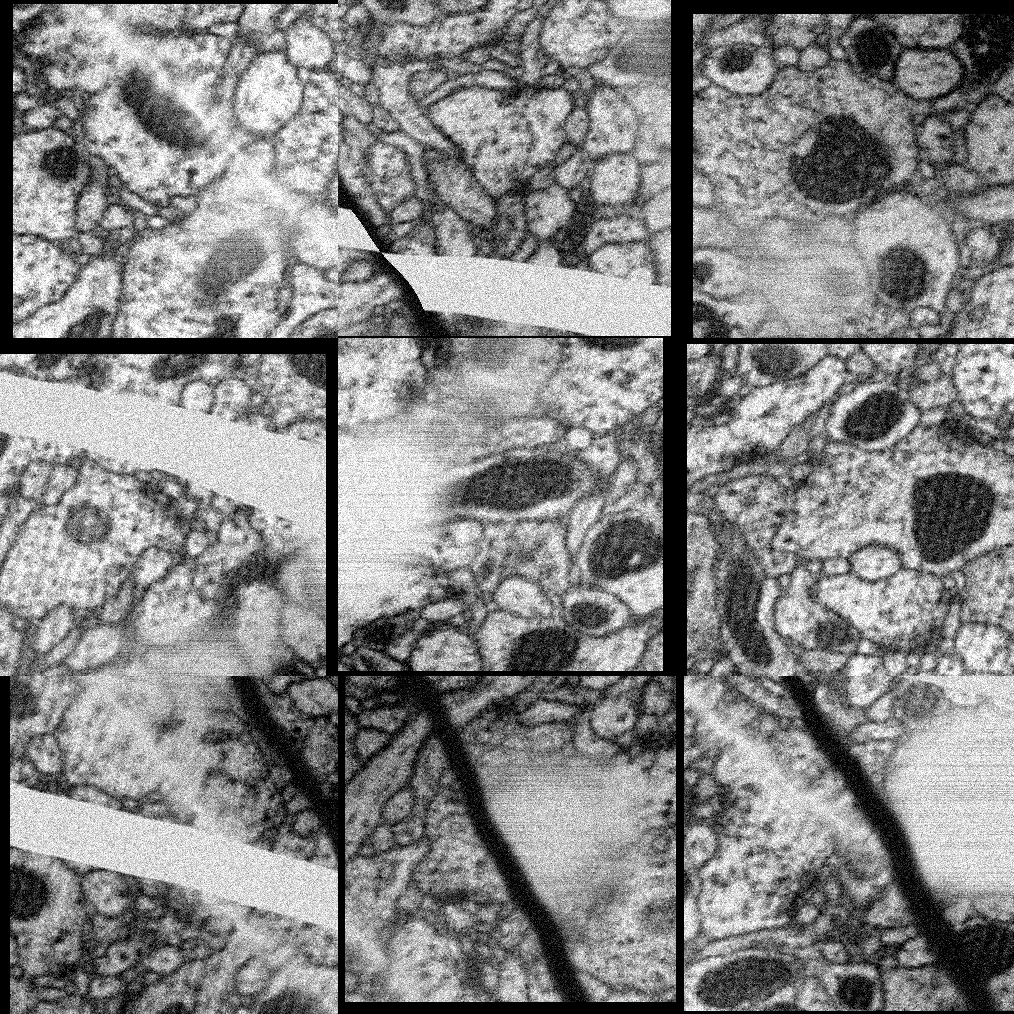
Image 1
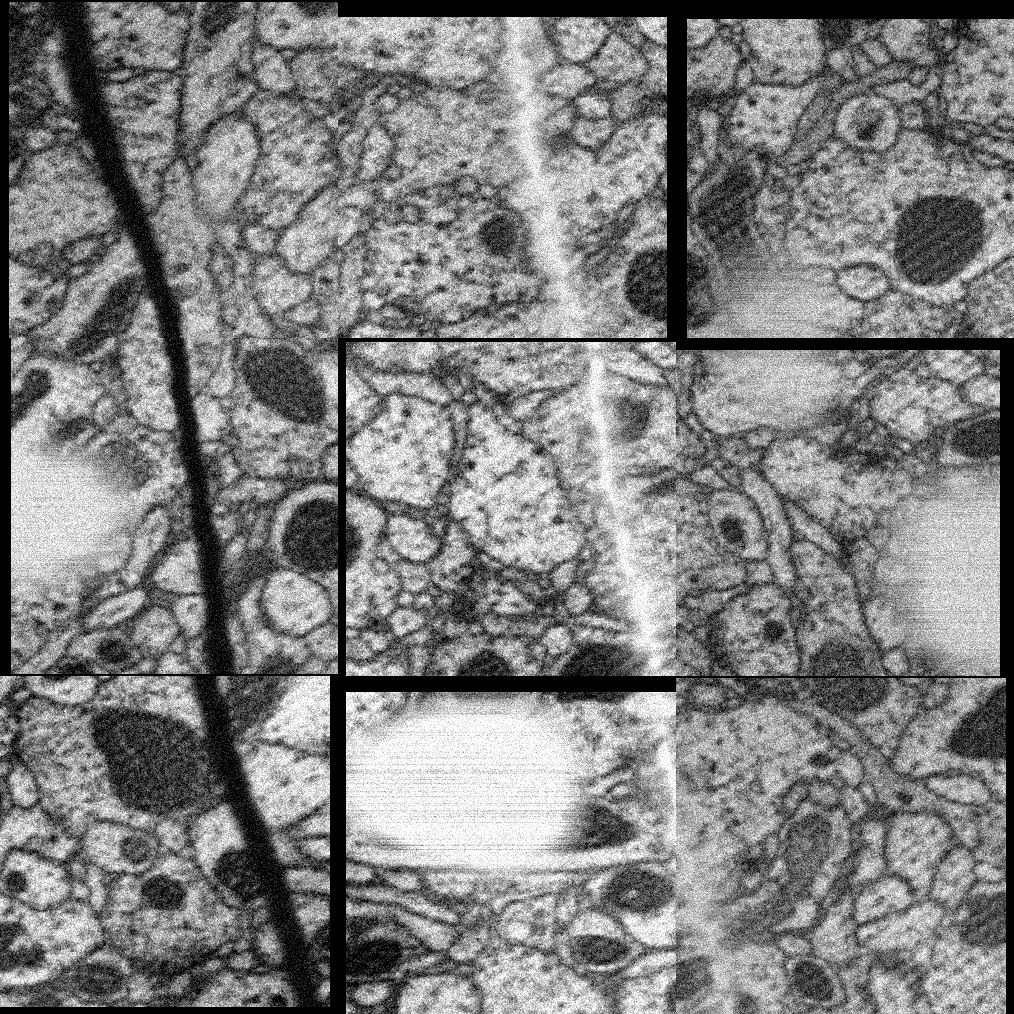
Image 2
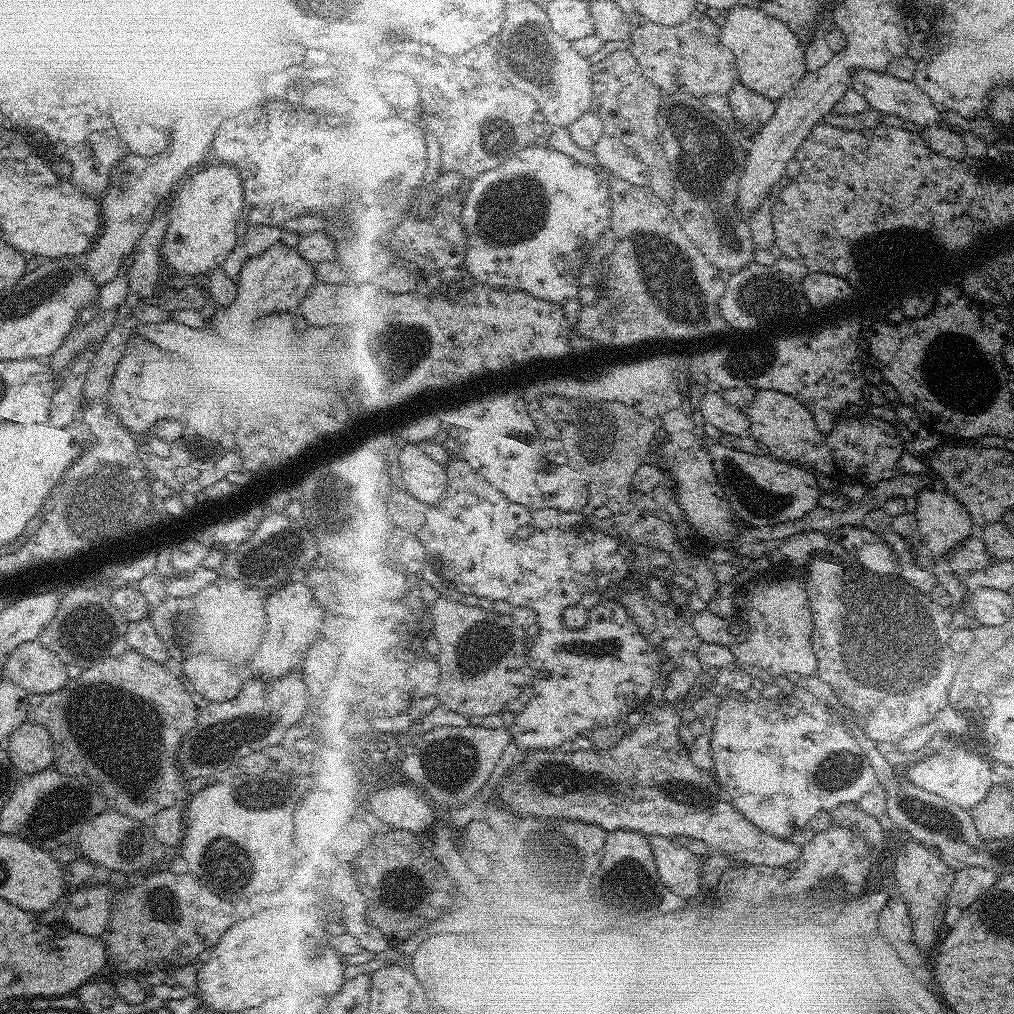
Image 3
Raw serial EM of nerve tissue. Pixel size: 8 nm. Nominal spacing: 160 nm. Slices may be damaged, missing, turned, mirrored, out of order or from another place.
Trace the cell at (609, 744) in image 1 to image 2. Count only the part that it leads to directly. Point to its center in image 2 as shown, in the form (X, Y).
(590, 134)

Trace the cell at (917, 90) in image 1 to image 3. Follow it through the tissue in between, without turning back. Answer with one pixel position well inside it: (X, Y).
(216, 680)

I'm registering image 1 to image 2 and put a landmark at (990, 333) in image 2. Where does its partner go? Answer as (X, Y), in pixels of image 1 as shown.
(994, 616)

